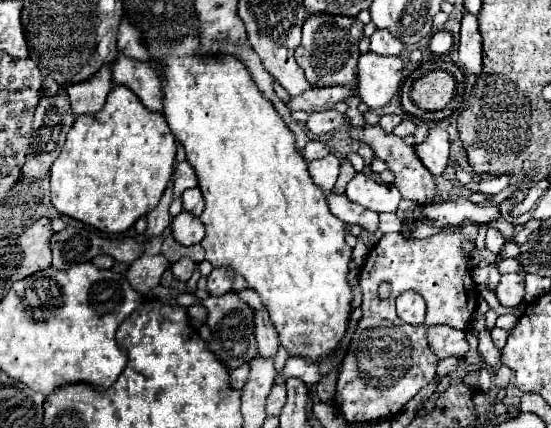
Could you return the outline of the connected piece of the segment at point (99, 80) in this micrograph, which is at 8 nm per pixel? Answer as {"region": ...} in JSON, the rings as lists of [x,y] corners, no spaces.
{"region":[[[104,66],[98,74],[82,84],[72,84],[66,88],[70,98],[70,108],[76,116],[80,114],[96,114],[106,104],[106,96],[112,88],[112,72],[110,66]]]}

